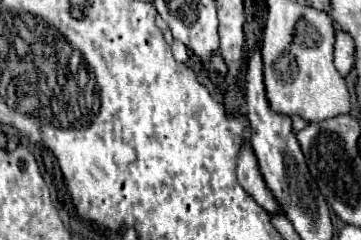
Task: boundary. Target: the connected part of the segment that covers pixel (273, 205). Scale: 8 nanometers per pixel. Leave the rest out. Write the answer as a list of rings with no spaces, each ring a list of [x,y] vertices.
[[[244,143],[242,149],[240,149],[240,155],[238,155],[238,183],[242,185],[242,189],[246,189],[246,193],[250,193],[250,197],[270,215],[270,213],[282,213],[282,207],[278,205],[276,197],[270,193],[262,173],[260,173],[260,167],[258,167],[258,161],[256,161],[256,155],[254,155],[254,149],[250,147],[250,143]]]

